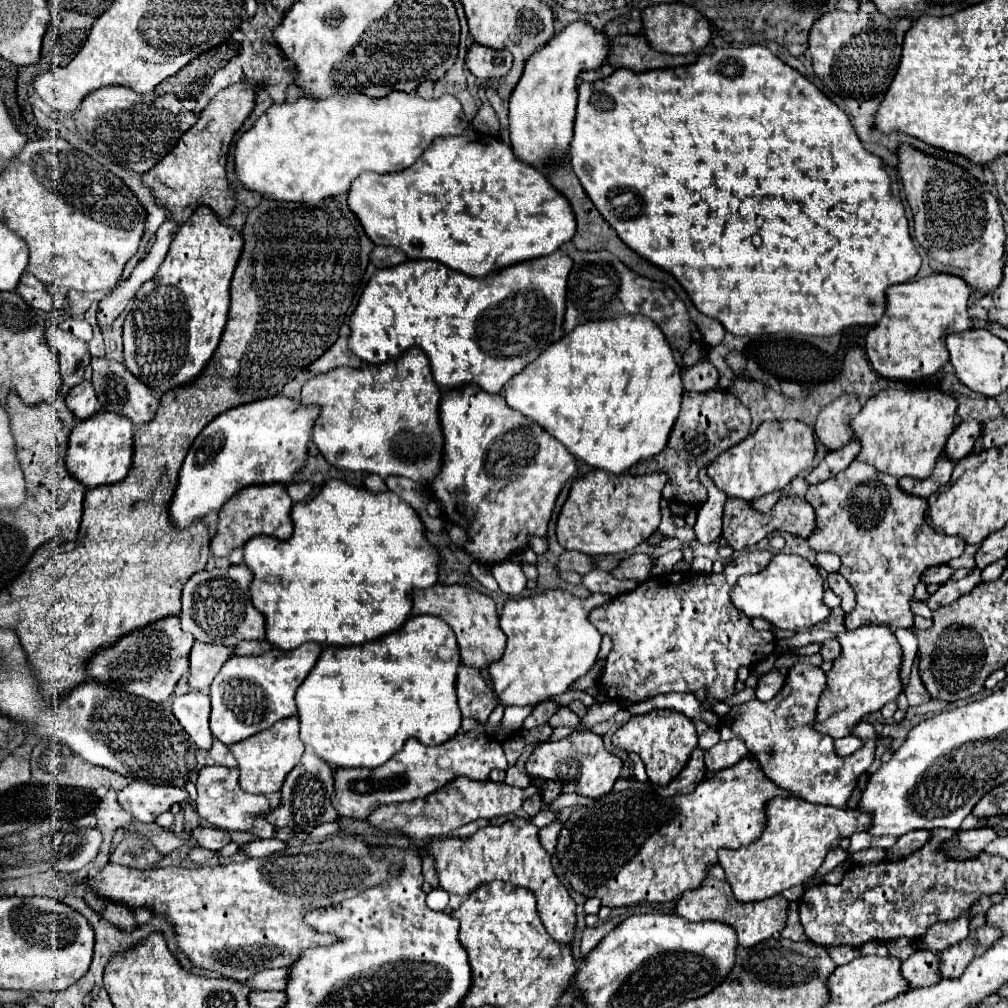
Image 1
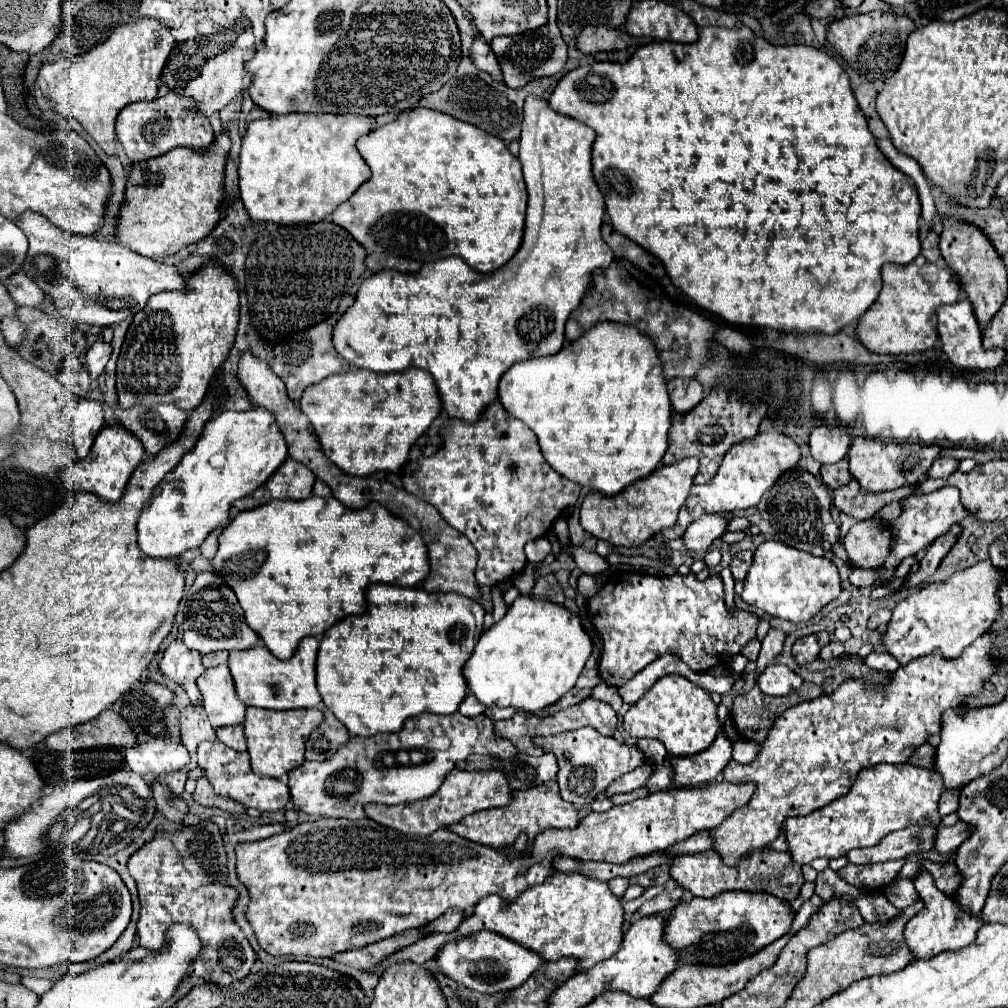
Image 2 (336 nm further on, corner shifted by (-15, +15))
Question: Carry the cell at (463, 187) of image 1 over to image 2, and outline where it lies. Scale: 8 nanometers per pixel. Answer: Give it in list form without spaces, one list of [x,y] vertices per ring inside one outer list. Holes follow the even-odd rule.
[[[415,108],[409,112],[403,112],[401,118],[379,126],[371,132],[371,136],[361,136],[361,140],[357,142],[357,150],[363,156],[363,160],[369,164],[373,176],[371,180],[367,180],[363,186],[359,186],[359,190],[345,200],[343,204],[339,204],[339,208],[335,208],[335,212],[331,214],[333,222],[339,224],[341,228],[345,228],[347,232],[351,232],[351,236],[363,244],[367,248],[367,252],[387,252],[387,254],[397,254],[403,258],[413,258],[419,262],[433,262],[437,258],[447,258],[447,256],[459,256],[463,258],[465,264],[469,264],[473,270],[477,272],[493,272],[497,268],[501,268],[503,264],[507,264],[515,252],[521,246],[523,240],[523,230],[525,230],[525,204],[527,204],[527,190],[525,190],[525,182],[523,182],[523,174],[521,174],[521,164],[519,158],[513,156],[507,148],[507,144],[503,144],[503,140],[499,140],[497,136],[491,136],[487,132],[483,132],[481,128],[475,128],[473,124],[455,120],[453,116],[435,112],[435,110],[427,110],[427,108]],[[451,242],[457,242],[457,246],[463,246],[463,252],[453,252],[449,248]]]

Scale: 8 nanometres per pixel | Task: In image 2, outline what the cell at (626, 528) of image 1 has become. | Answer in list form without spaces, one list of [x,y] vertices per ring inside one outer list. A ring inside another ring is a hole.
[[[683,458],[671,466],[659,466],[653,474],[633,482],[631,488],[619,492],[617,496],[599,496],[597,492],[589,492],[581,504],[581,526],[591,536],[605,540],[613,546],[641,546],[655,532],[675,524],[677,512],[689,496],[689,488],[697,474],[697,466],[699,464],[695,458]]]

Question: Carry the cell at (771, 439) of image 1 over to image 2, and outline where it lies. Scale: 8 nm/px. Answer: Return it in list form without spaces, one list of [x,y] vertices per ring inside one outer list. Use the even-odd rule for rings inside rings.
[[[759,432],[755,438],[743,440],[739,444],[735,444],[723,458],[719,472],[715,474],[715,478],[703,486],[693,486],[691,494],[687,498],[687,502],[683,504],[677,524],[673,524],[671,528],[665,528],[663,532],[655,534],[653,538],[661,540],[661,542],[669,542],[675,538],[681,538],[687,524],[691,524],[693,520],[697,520],[703,514],[719,514],[719,512],[735,512],[735,510],[747,510],[751,506],[757,506],[761,496],[775,484],[775,480],[779,480],[779,476],[783,472],[795,470],[799,466],[799,446],[785,434],[781,432]]]

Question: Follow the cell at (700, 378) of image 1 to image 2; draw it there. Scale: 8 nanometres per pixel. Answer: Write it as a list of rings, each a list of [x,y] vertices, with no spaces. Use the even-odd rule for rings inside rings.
[[[675,378],[669,380],[669,394],[671,394],[673,410],[687,412],[703,400],[705,388],[697,378]]]

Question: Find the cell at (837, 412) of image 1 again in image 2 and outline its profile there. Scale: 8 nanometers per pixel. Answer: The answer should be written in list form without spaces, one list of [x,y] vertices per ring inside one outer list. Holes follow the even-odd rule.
[[[819,424],[811,430],[809,448],[811,456],[821,464],[835,464],[847,456],[851,436],[843,428],[829,428]]]

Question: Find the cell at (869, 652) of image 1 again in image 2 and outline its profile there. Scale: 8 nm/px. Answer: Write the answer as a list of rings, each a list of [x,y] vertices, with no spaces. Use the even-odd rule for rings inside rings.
[[[983,560],[953,574],[945,582],[933,582],[917,588],[905,600],[897,602],[893,610],[881,638],[887,654],[891,654],[901,666],[923,654],[931,654],[933,650],[941,650],[947,660],[959,656],[993,622],[999,610],[995,592],[1001,584],[1005,584],[1005,574],[989,560]]]

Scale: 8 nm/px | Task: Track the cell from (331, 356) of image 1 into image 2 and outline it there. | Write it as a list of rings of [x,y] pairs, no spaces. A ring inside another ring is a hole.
[[[339,314],[329,316],[321,324],[313,326],[309,330],[297,332],[297,334],[289,336],[285,342],[275,346],[275,362],[271,364],[271,370],[285,382],[287,392],[293,400],[299,400],[307,386],[311,386],[311,384],[315,384],[315,382],[319,382],[331,374],[339,374],[339,372],[349,370],[347,360],[341,360],[341,356],[335,352],[333,340],[331,340],[337,320],[339,320]]]

